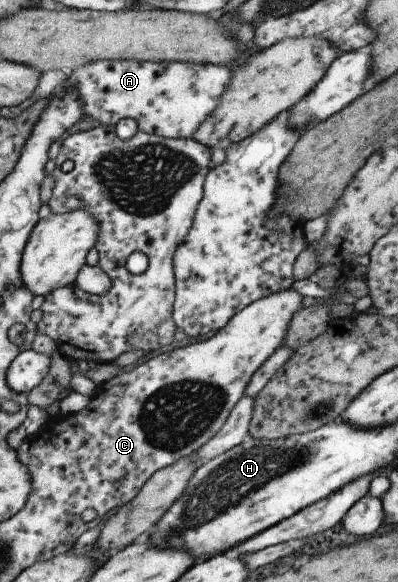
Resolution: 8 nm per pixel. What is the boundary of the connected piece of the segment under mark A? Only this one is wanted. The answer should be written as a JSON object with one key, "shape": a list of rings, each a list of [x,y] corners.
{"shape":[[[118,59],[79,66],[64,86],[77,89],[77,100],[85,110],[83,116],[92,117],[100,125],[115,126],[129,118],[147,134],[195,139],[197,130],[220,108],[221,99],[231,84],[232,71],[223,65]]]}

